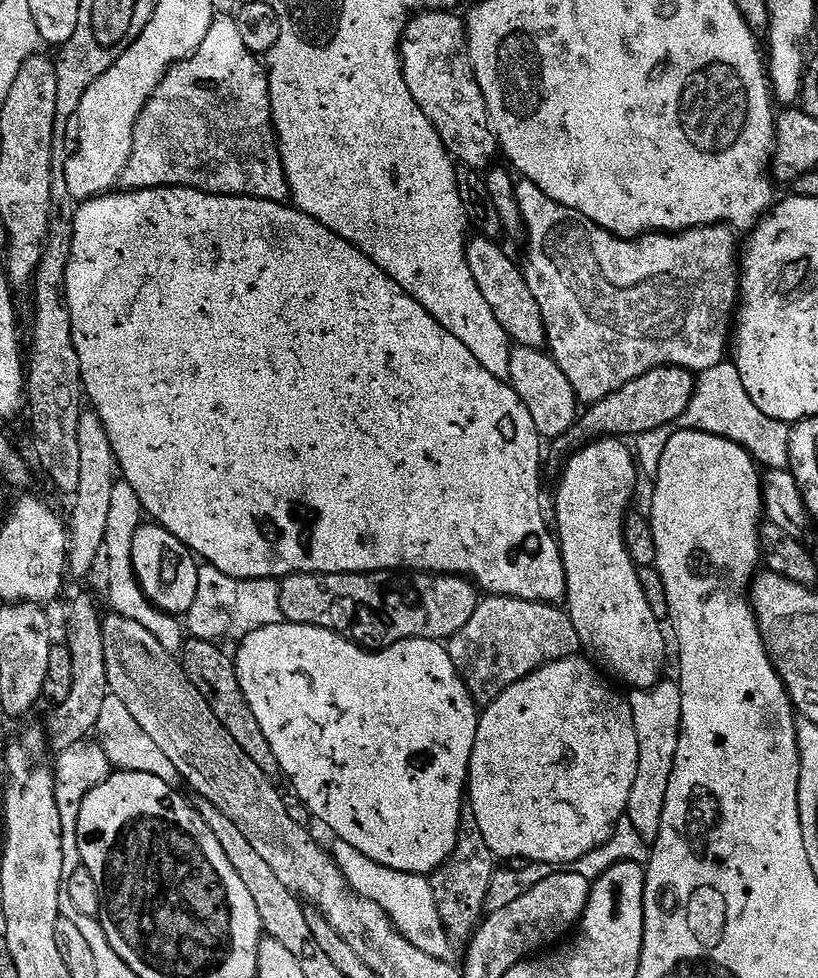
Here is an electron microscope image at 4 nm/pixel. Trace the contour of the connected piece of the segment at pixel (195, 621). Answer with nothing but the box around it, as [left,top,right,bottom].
[186,563,285,642]

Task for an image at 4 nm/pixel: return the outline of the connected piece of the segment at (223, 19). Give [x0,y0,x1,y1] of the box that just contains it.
[119,14,292,204]

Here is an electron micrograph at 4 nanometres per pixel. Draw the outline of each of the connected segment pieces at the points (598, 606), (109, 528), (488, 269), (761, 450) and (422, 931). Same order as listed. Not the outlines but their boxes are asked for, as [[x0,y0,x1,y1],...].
[[554,438,668,690],[104,479,186,656],[467,235,547,349],[676,360,791,469],[331,839,450,959]]

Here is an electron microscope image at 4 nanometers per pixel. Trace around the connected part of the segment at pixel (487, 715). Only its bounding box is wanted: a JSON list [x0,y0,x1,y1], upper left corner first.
[466,654,638,866]

